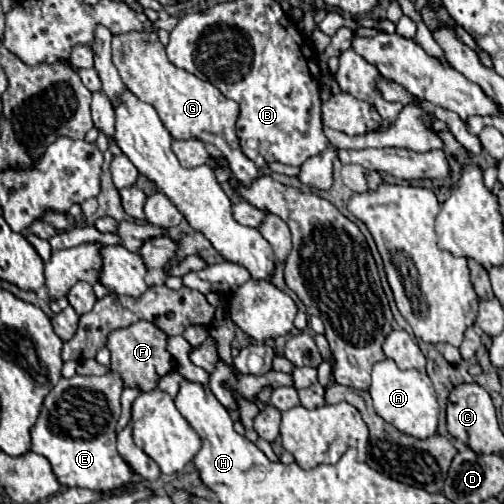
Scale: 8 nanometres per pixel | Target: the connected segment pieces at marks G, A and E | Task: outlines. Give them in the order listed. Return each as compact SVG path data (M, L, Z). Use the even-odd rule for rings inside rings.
M131 31L125 35L113 35L111 53L113 53L113 65L117 67L125 87L139 101L155 107L165 129L171 133L173 139L197 137L203 139L207 145L217 147L217 151L221 151L221 155L227 159L233 177L243 187L249 187L259 177L257 165L243 155L239 147L239 139L235 135L235 119L239 115L239 105L227 99L211 83L201 81L199 77L183 69L177 69L167 59L165 47L161 45L157 33Z
M391 359L379 361L373 367L373 381L369 387L369 393L373 397L373 405L379 417L383 417L389 425L397 427L401 433L427 439L437 433L437 417L439 417L439 403L433 389L431 379L425 371L401 371Z
M105 373L101 377L83 377L75 375L71 379L59 379L59 383L51 389L51 393L45 397L41 413L31 427L31 451L43 455L57 477L57 481L65 487L85 487L91 491L109 491L115 487L121 487L129 483L133 477L133 471L127 467L123 457L117 453L117 435L115 435L115 425L121 415L121 397L123 391L123 381L115 373Z

